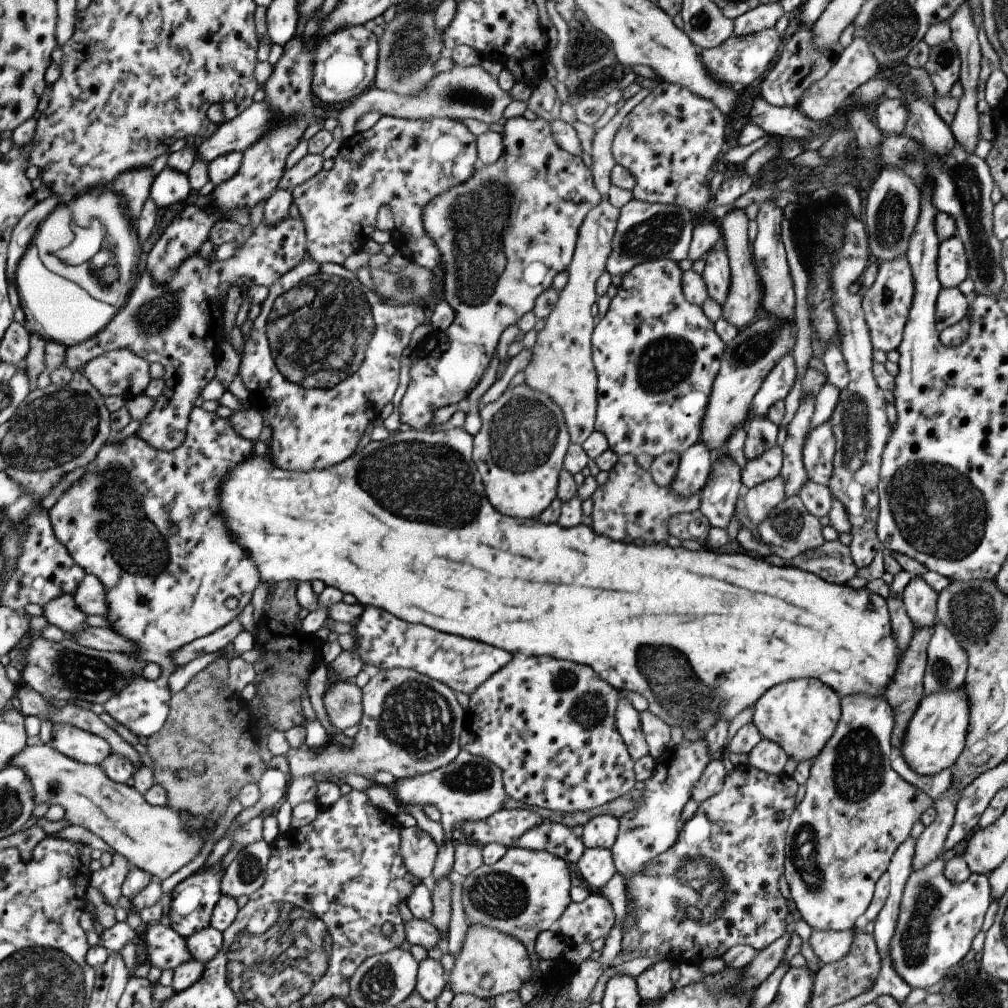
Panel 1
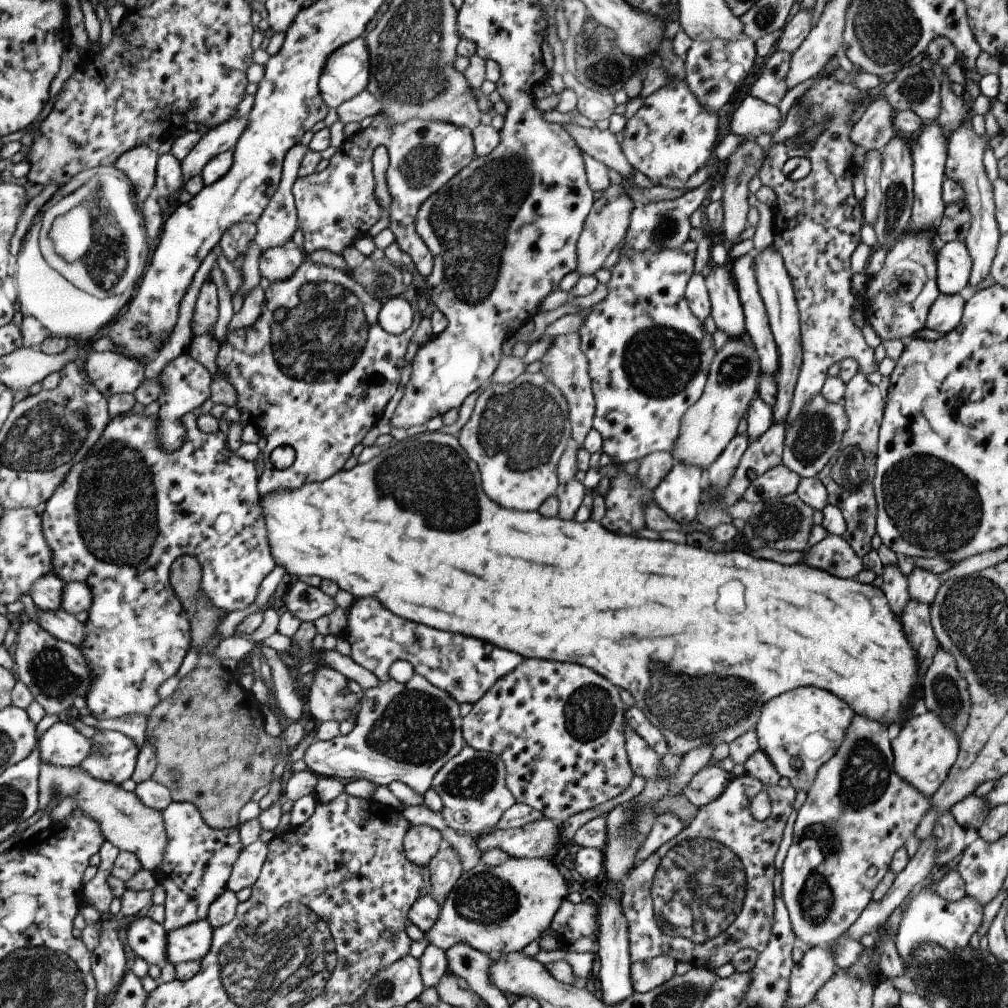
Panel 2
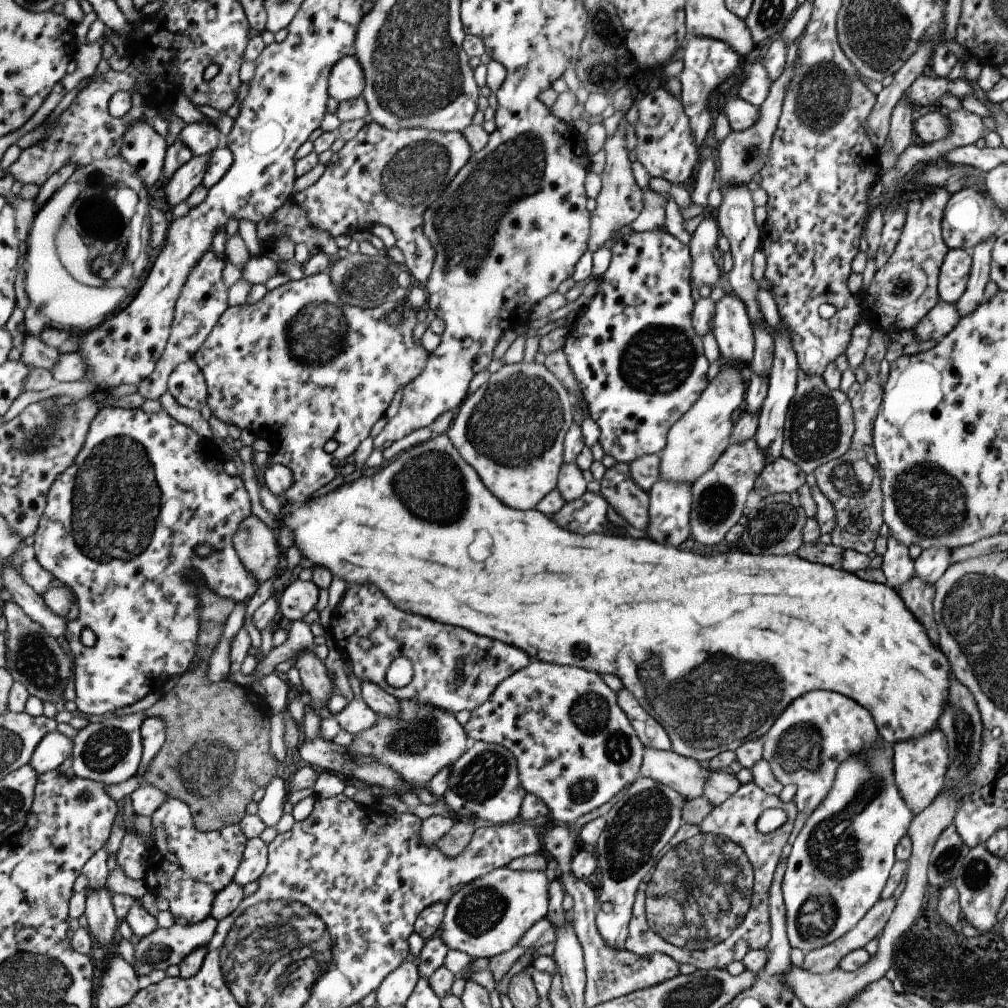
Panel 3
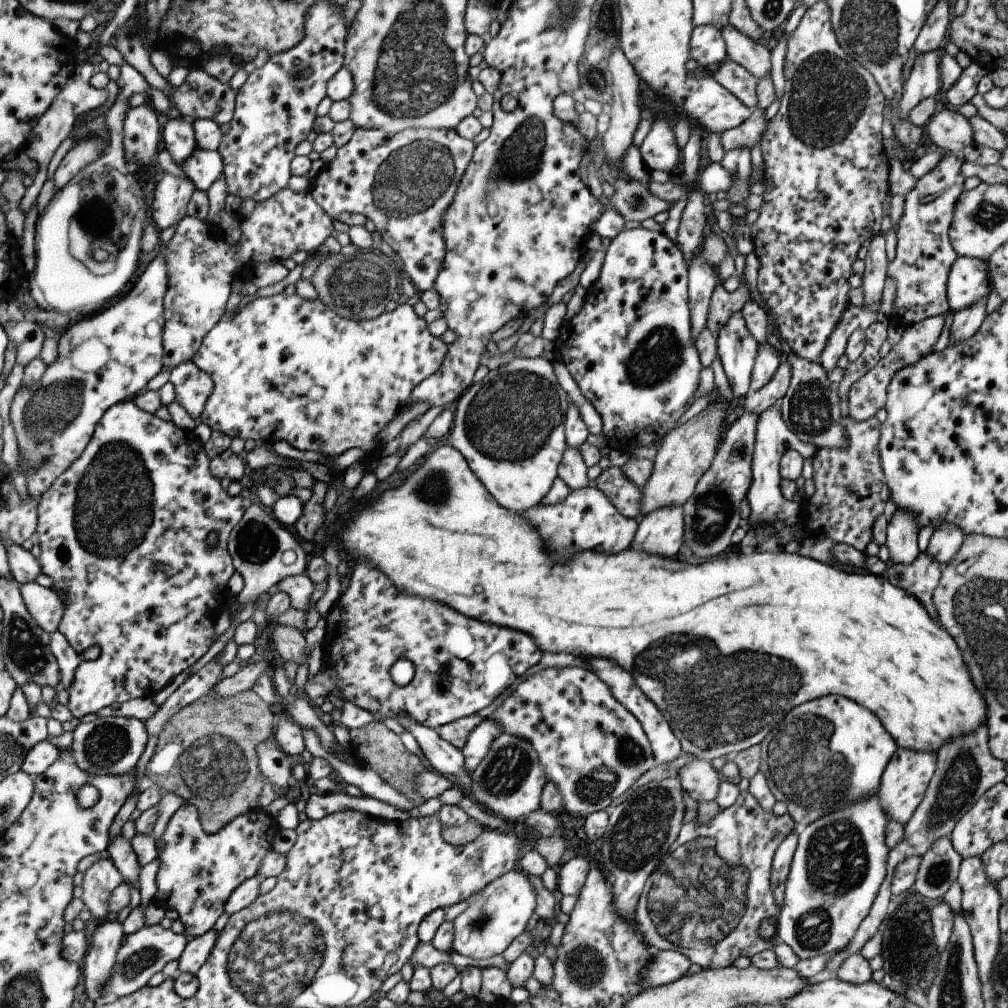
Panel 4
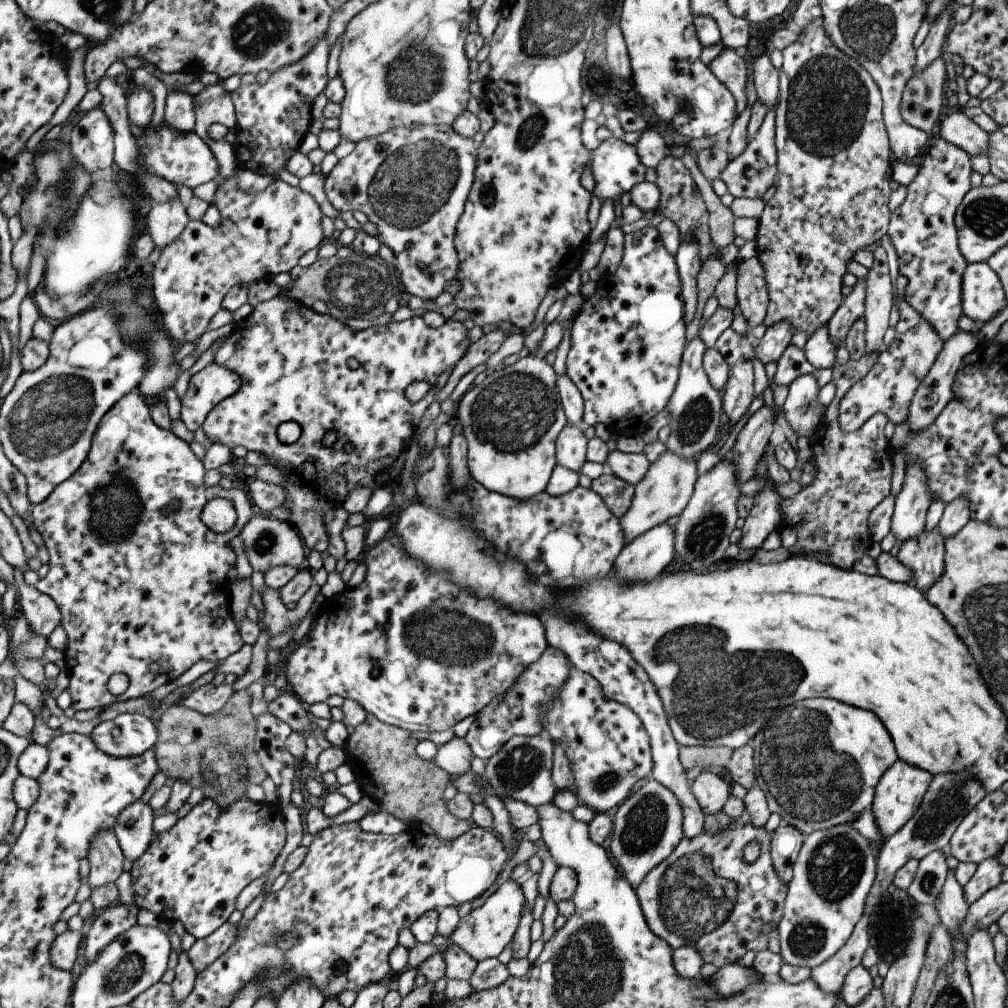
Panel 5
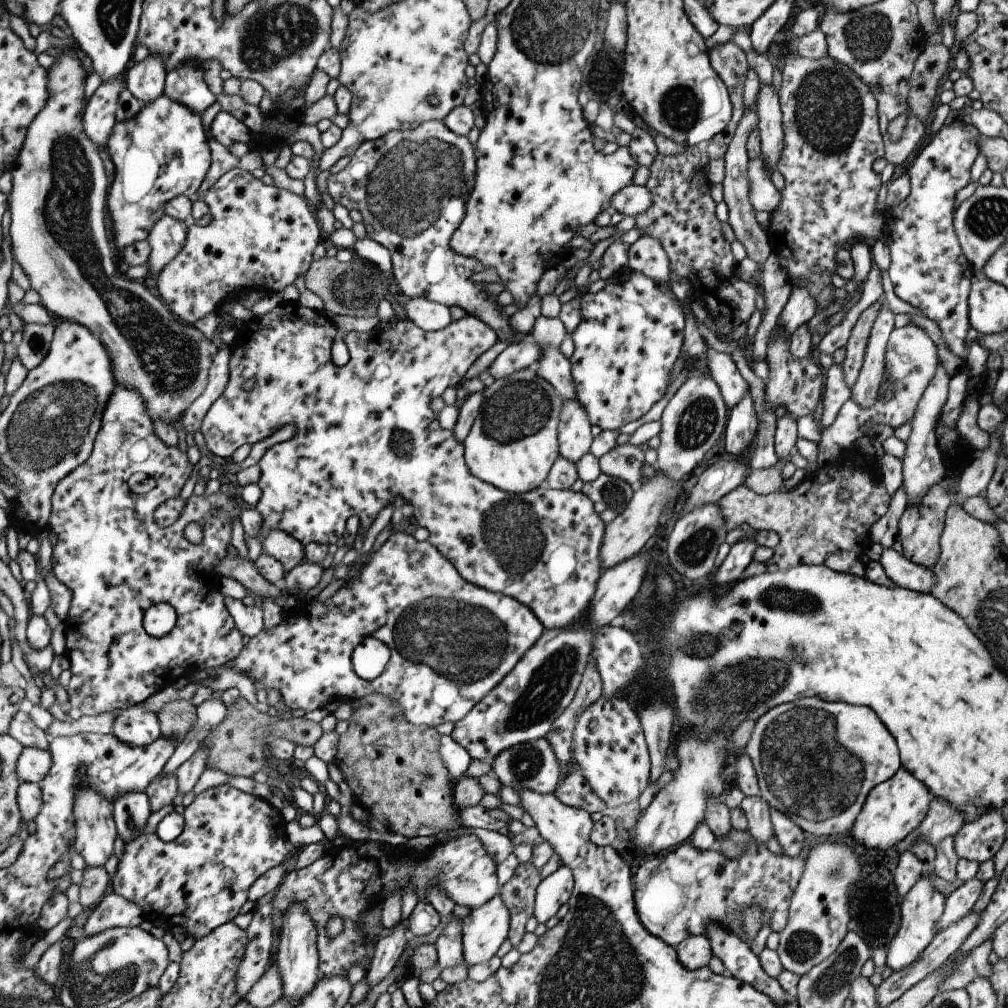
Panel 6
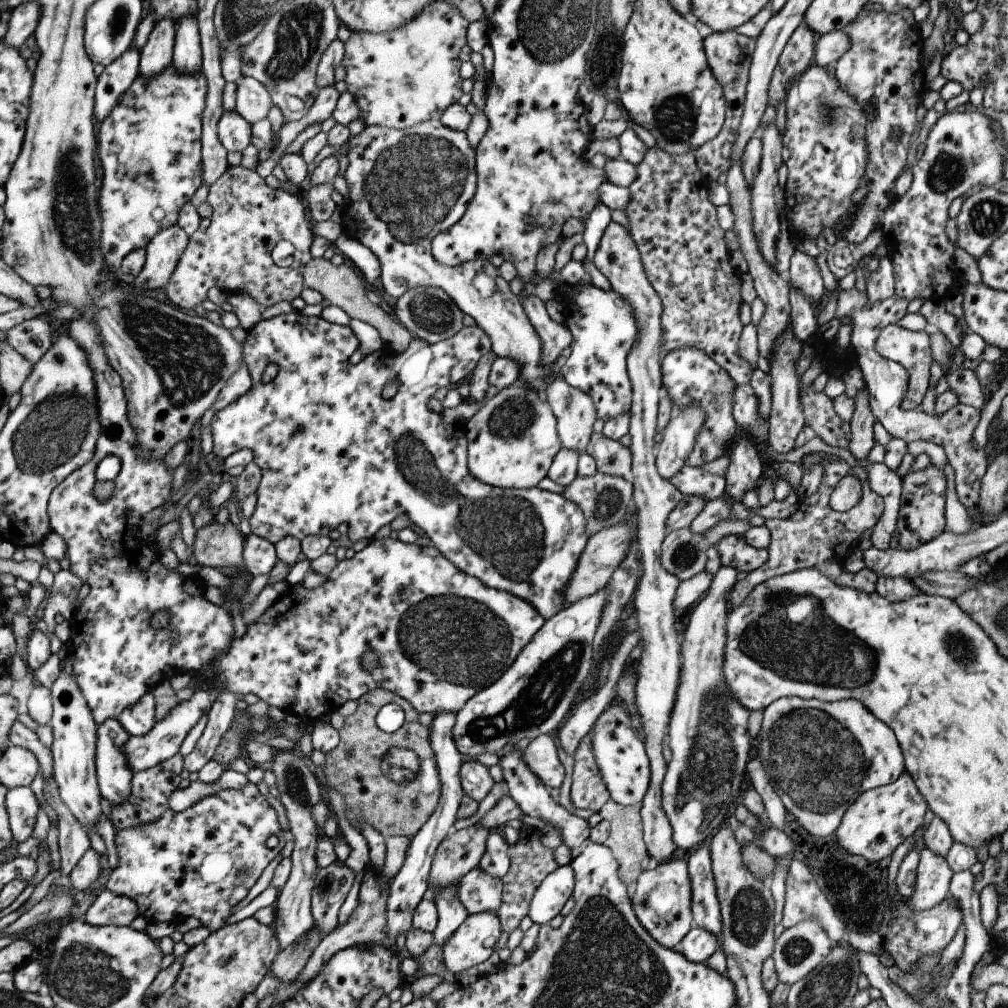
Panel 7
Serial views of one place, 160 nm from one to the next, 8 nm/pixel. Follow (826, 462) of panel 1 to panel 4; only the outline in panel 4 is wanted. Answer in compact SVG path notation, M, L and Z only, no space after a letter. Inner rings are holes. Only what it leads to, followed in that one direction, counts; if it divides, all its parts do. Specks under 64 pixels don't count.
M741 280L733 293L727 293L722 282L712 290L706 314L706 327L711 332L718 332L728 322L729 318L741 310L747 297L751 297L747 284ZM785 349L784 359L790 364L791 376L787 390L778 401L778 409L781 418L789 432L792 432L799 440L810 442L818 447L844 447L844 434L838 423L840 417L839 397L836 391L829 389L829 380L826 370L819 362L809 362L797 357L793 352Z

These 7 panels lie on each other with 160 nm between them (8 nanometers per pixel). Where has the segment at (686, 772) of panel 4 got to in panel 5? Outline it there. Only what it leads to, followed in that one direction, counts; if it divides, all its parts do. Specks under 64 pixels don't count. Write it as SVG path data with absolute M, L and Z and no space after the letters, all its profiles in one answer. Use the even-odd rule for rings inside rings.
M701 772L693 779L692 793L704 816L722 810L723 803L730 795L728 785L710 772Z

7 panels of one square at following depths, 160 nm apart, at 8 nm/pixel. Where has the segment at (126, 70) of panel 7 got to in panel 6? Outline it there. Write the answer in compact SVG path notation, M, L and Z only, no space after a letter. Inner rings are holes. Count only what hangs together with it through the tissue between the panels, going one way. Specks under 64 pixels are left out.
M126 73L114 81L101 82L97 90L90 96L84 110L84 127L89 138L98 146L106 148L109 137L117 122L117 104L121 92L128 88Z

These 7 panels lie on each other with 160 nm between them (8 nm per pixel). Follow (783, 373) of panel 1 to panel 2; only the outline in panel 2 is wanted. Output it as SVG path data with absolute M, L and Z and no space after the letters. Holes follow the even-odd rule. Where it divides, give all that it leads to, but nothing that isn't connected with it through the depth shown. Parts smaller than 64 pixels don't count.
M752 252L745 253L744 255L740 255L735 260L729 262L728 268L732 279L734 280L744 316L744 327L746 330L745 337L749 338L751 344L754 346L760 364L760 372L769 374L770 377L775 378L778 365L778 354L768 325L766 310L763 301L761 300L755 280L753 259Z

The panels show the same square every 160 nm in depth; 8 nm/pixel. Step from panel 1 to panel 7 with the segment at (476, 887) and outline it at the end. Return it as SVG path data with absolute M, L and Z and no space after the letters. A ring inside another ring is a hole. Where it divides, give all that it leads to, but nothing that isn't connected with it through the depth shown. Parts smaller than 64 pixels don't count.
M493 913L468 914L441 946L444 967L457 974L487 960L496 950L500 932L500 922Z

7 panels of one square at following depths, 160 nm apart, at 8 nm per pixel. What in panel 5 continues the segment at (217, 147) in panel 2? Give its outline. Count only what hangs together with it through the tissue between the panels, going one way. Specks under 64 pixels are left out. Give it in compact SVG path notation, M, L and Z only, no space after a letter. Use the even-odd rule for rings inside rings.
M177 197L173 201L150 203L150 206L144 218L147 224L144 231L151 237L154 248L161 250L181 234L189 218Z

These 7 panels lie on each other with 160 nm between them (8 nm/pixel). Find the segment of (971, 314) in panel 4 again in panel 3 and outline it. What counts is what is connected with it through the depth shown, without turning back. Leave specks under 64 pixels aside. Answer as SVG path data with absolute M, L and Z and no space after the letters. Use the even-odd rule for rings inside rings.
M994 238L976 244L970 253L972 260L966 290L954 302L959 318L971 314L984 298L985 283L989 281L988 268Z

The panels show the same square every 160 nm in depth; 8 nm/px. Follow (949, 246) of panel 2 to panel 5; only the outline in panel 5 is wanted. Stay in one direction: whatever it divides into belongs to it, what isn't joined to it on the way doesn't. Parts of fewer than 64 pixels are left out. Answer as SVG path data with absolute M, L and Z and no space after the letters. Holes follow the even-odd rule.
M968 263L961 281L961 318L957 328L971 335L1007 304L998 276L985 263Z

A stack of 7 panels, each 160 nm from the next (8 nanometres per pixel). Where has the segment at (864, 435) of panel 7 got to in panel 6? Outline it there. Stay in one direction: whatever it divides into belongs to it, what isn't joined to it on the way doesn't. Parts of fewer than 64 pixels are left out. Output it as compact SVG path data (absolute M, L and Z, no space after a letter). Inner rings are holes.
M882 302L868 334L859 374L848 392L849 398L864 409L869 408L877 398L880 377L884 370L885 343L893 328L893 316L886 307L886 302Z

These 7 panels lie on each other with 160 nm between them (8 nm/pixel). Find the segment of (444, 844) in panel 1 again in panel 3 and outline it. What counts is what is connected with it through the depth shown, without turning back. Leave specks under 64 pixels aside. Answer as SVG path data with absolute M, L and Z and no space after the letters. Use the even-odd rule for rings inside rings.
M470 741L469 747L452 764L445 792L440 799L456 820L479 818L500 825L518 820L525 795L513 753L495 743Z

